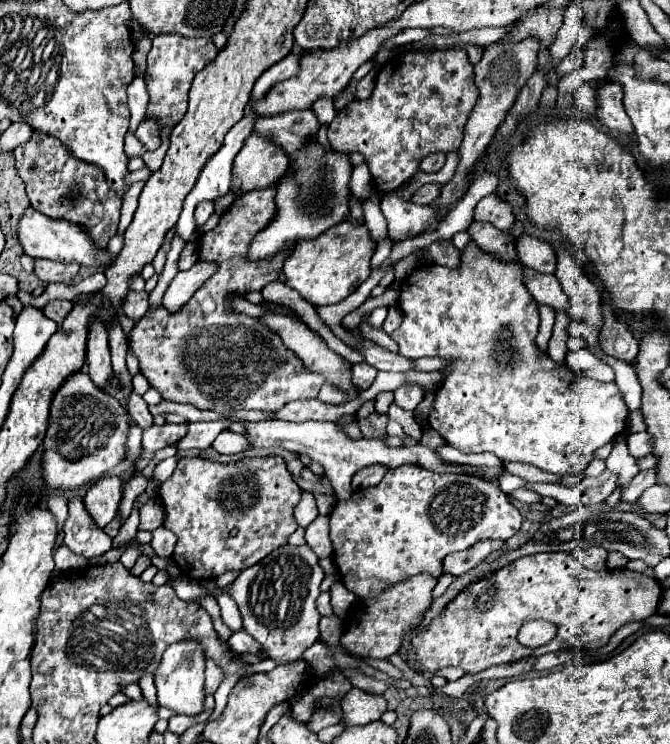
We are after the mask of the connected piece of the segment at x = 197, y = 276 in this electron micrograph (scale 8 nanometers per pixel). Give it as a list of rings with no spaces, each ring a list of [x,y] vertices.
[[[196,263],[190,271],[178,273],[162,297],[162,307],[168,313],[180,311],[186,305],[186,301],[194,295],[194,291],[210,277],[210,271],[214,271],[210,263]]]

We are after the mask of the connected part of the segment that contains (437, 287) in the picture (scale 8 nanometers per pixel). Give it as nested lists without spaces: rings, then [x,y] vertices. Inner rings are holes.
[[[468,243],[468,247],[462,251],[462,265],[458,269],[448,269],[448,267],[440,267],[440,265],[424,265],[424,267],[416,269],[412,275],[408,275],[406,281],[402,283],[402,289],[400,289],[398,307],[404,315],[404,321],[394,333],[390,333],[390,337],[398,343],[400,355],[406,355],[406,357],[448,357],[454,361],[448,367],[448,377],[442,381],[440,389],[436,391],[436,401],[434,401],[434,409],[430,413],[428,423],[458,451],[462,451],[462,453],[490,451],[490,453],[498,455],[502,461],[528,463],[528,465],[534,465],[534,467],[548,471],[548,473],[554,473],[554,475],[580,475],[586,471],[588,463],[594,459],[596,449],[614,441],[626,429],[626,417],[628,417],[630,409],[624,403],[624,397],[622,397],[620,389],[616,387],[616,383],[600,383],[600,381],[577,375],[568,365],[558,365],[550,357],[538,355],[538,347],[534,343],[534,339],[538,335],[538,323],[540,323],[538,305],[530,299],[530,293],[526,291],[526,287],[522,287],[522,267],[520,265],[498,263],[494,259],[486,259],[486,255],[482,255],[482,251],[478,251],[478,247],[474,247],[474,243]]]

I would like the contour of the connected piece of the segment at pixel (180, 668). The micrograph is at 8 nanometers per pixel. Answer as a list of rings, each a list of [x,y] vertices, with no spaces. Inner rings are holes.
[[[182,639],[172,643],[162,655],[160,667],[154,673],[154,683],[158,689],[158,703],[176,713],[194,715],[204,707],[204,647],[194,639]]]

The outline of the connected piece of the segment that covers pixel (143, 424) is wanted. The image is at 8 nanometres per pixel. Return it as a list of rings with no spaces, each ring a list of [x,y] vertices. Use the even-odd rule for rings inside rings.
[[[132,393],[128,399],[128,407],[130,407],[130,415],[134,417],[134,421],[140,429],[148,429],[152,425],[152,415],[148,411],[148,405],[140,395]]]

